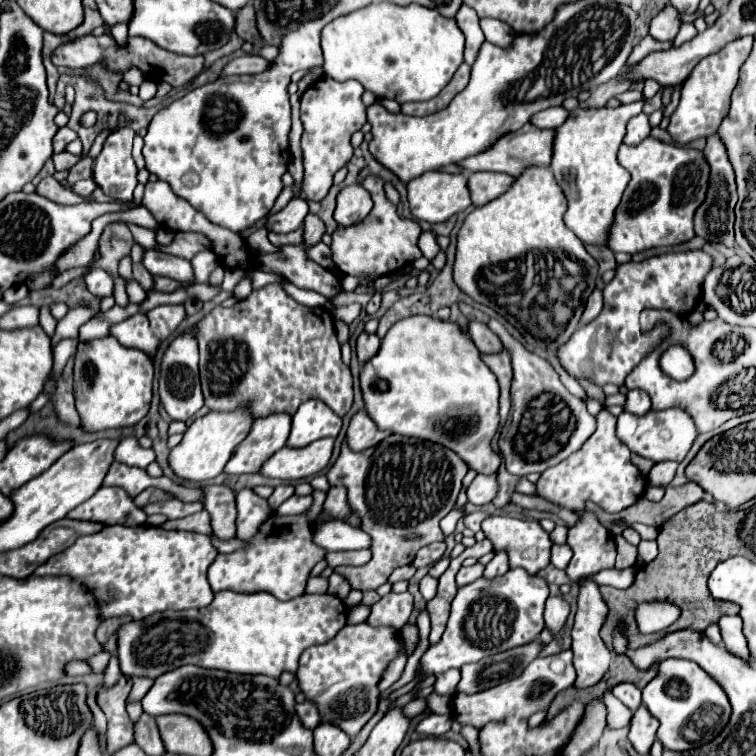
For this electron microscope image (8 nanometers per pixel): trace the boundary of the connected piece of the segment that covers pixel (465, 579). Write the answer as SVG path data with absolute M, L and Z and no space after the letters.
M476 562L476 564L474 564L474 566L470 566L470 568L462 566L462 568L460 568L460 572L456 574L456 582L458 582L458 586L472 584L474 580L478 580L478 578L482 576L482 572L484 572L484 566L482 566L480 562Z

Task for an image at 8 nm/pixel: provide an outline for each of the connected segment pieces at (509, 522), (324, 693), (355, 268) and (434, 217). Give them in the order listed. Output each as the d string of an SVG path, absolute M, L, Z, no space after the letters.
M488 516L482 522L482 532L486 534L486 538L492 542L494 552L506 552L508 560L510 560L510 568L524 568L528 574L538 574L540 570L544 570L550 564L550 536L548 532L542 530L542 526L534 520L518 520L518 518L510 518L510 516Z
M364 622L344 626L332 640L328 640L328 644L318 644L302 652L296 676L306 700L314 700L318 704L322 722L332 722L354 738L376 714L380 694L376 684L398 650L400 642L396 628L372 628Z
M366 176L360 182L372 196L374 208L366 216L366 220L360 220L360 224L352 226L338 226L332 234L332 258L340 274L352 274L362 278L392 274L396 270L402 270L408 262L414 262L422 256L418 248L418 236L422 228L414 220L400 218L396 212L396 206L386 198L384 192L384 180L380 176Z
M424 172L408 182L408 204L416 220L430 224L446 222L450 216L466 210L472 200L464 174Z

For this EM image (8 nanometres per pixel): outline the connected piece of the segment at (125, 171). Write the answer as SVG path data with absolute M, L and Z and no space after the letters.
M132 128L114 130L106 142L98 158L94 160L94 180L102 188L102 192L118 202L130 202L132 192L138 184L132 160L132 140L136 132Z

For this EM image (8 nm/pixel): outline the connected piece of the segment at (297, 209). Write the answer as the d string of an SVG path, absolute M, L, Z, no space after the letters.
M292 198L280 212L268 216L266 228L276 234L288 234L302 226L306 214L308 214L308 204L302 198Z

